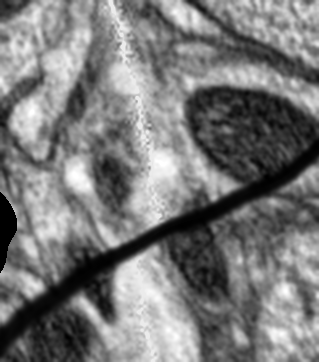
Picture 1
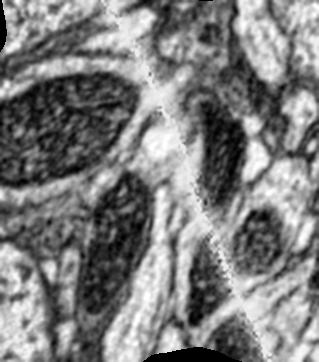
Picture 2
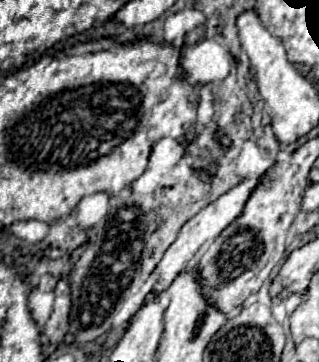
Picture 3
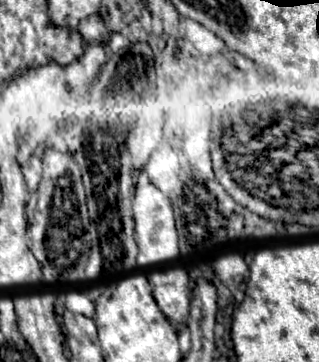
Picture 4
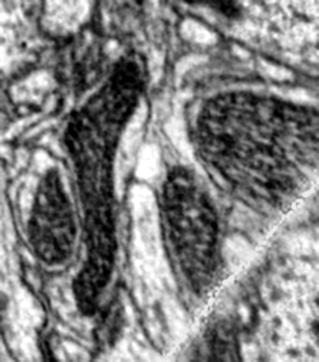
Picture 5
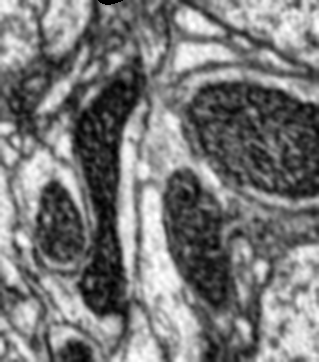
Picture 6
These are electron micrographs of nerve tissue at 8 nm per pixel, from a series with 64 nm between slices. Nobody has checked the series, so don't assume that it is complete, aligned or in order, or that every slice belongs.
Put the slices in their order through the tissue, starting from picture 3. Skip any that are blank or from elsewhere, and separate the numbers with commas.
3, 1, 2, 6, 5, 4

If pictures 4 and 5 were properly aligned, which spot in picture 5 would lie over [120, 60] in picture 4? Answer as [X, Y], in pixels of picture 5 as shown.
[120, 59]

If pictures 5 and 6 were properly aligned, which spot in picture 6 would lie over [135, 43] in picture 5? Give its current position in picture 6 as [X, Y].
[140, 37]

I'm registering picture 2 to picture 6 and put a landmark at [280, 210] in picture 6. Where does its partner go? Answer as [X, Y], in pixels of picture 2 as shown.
[35, 203]

